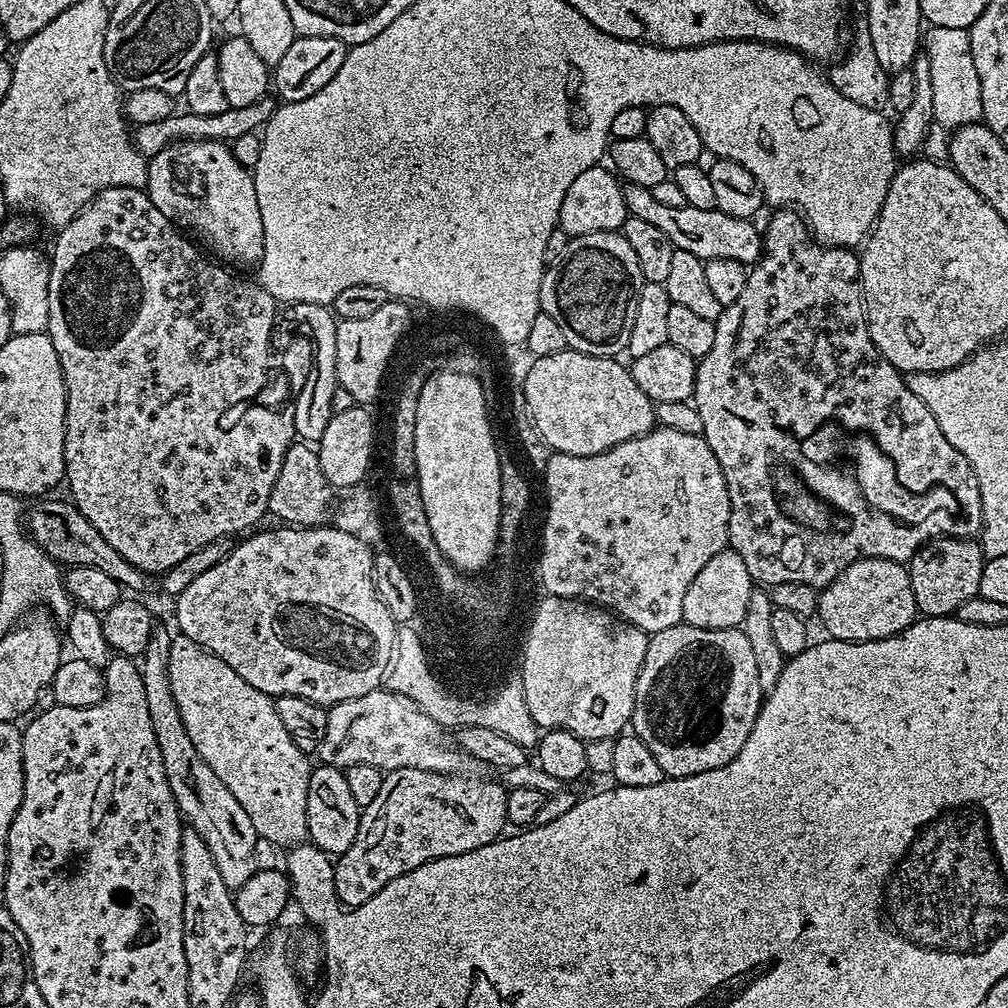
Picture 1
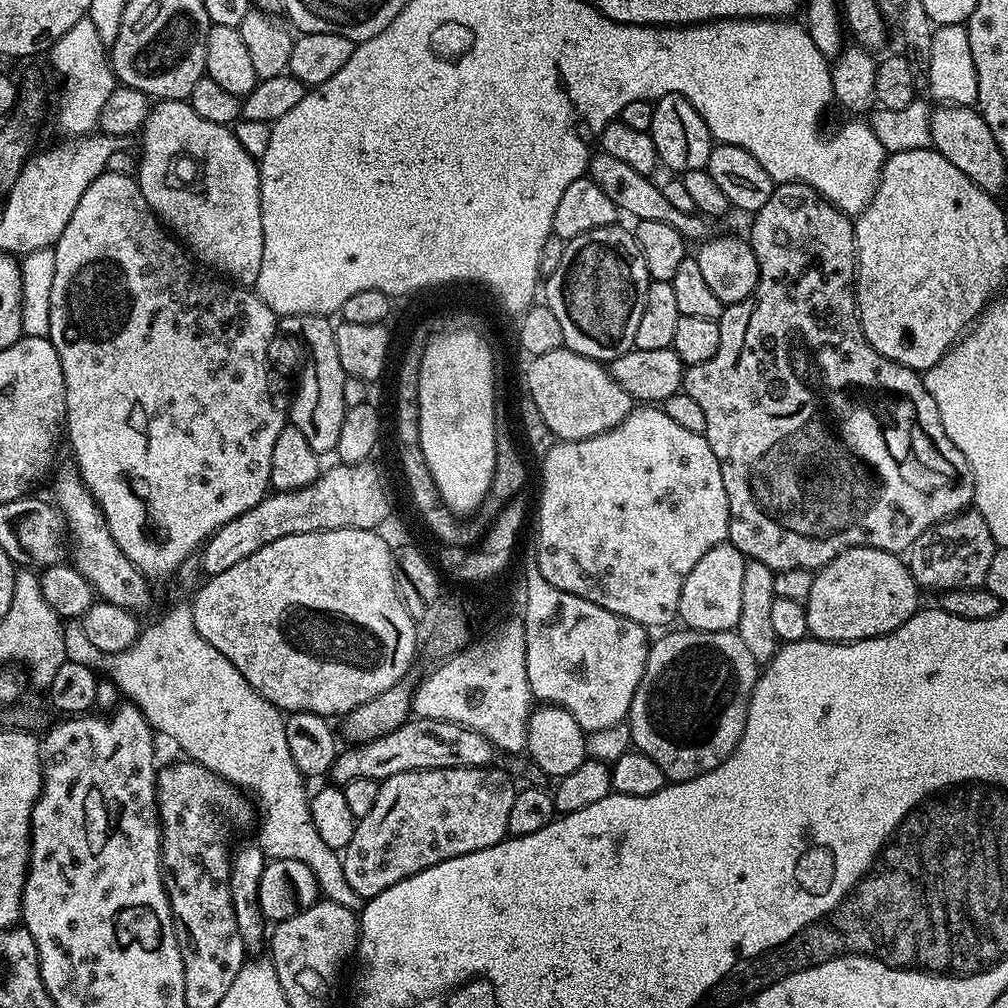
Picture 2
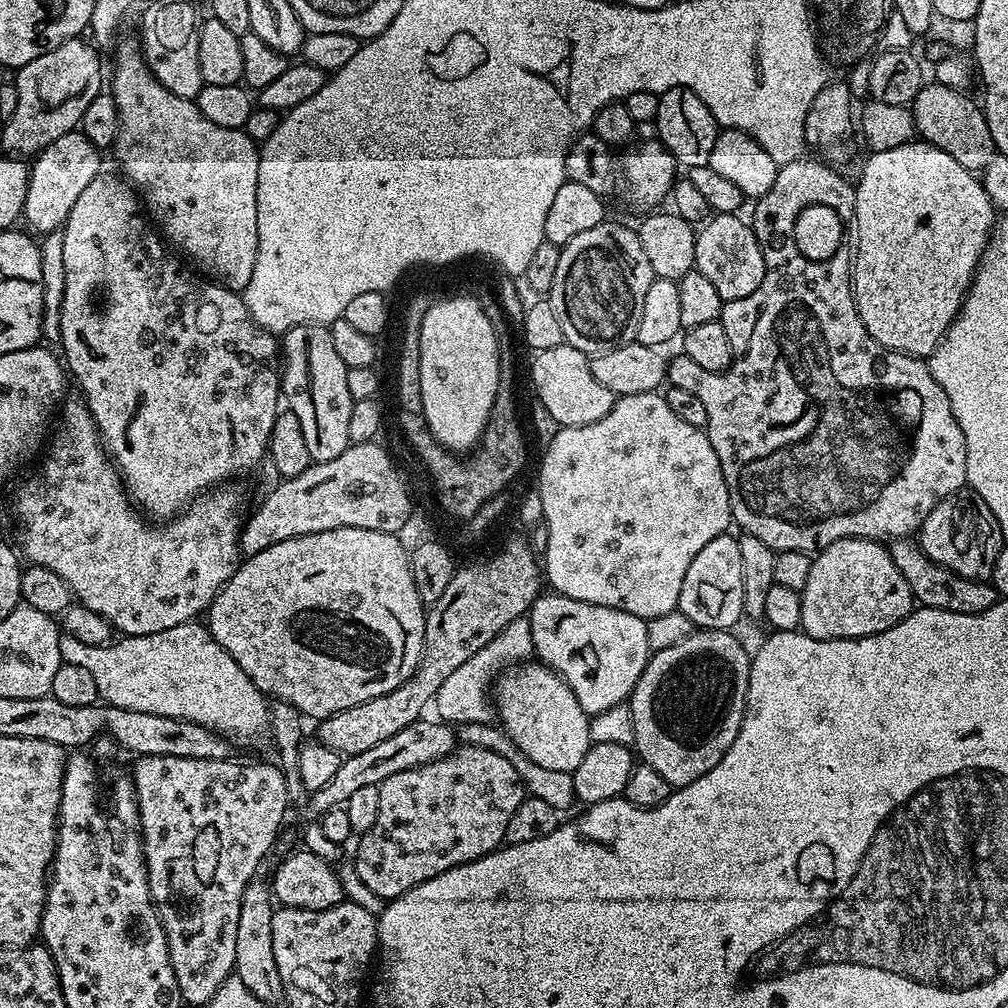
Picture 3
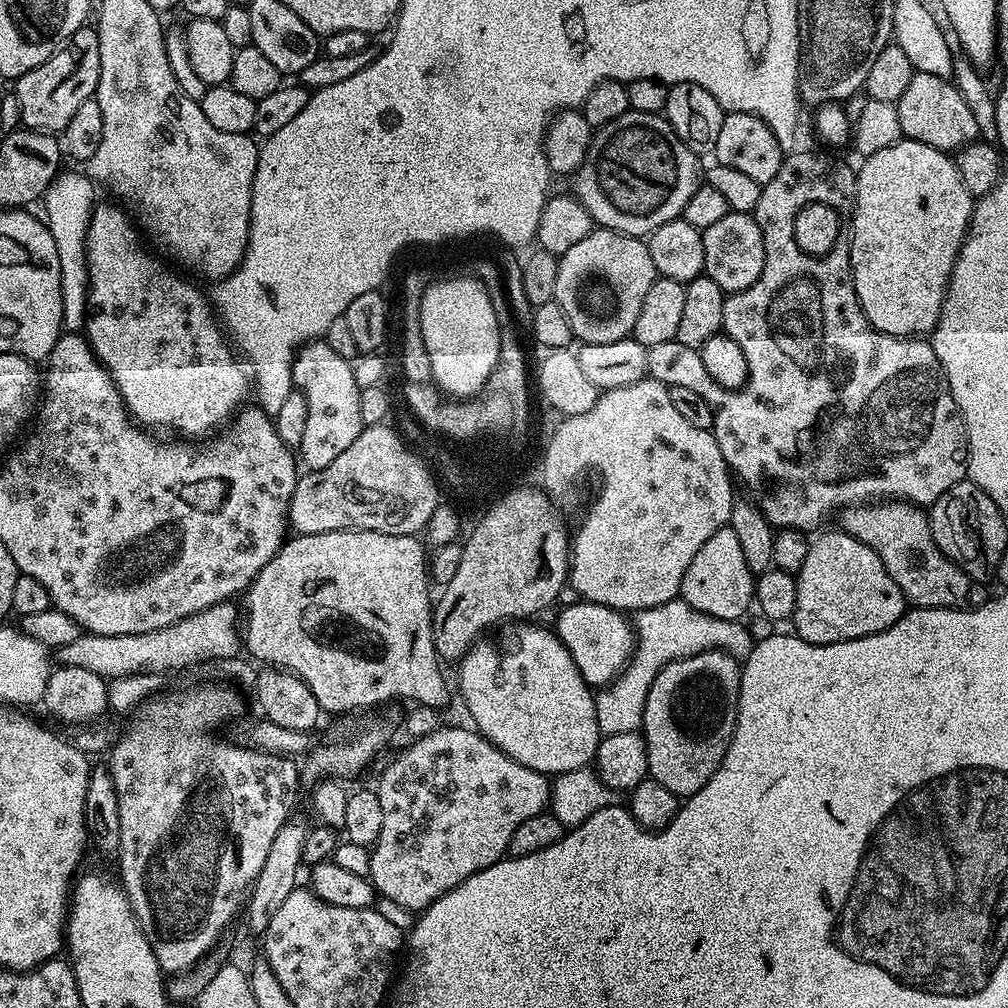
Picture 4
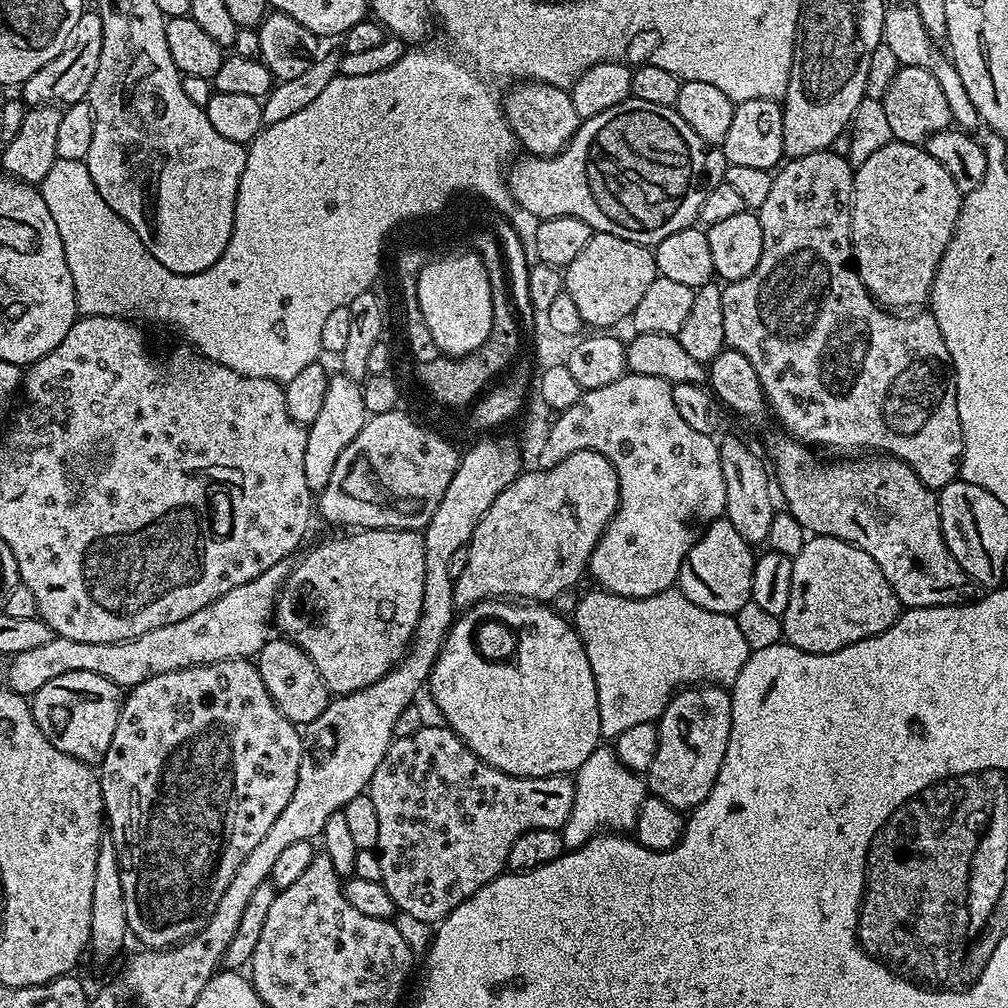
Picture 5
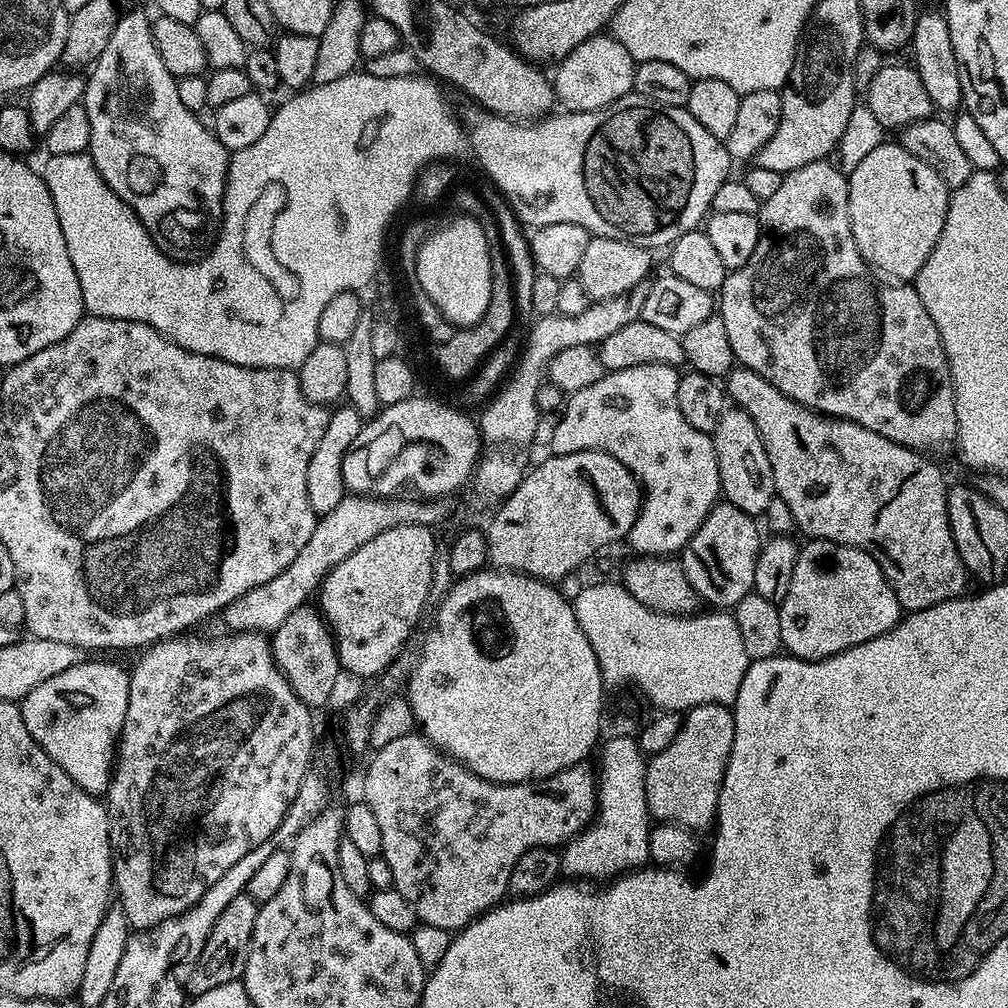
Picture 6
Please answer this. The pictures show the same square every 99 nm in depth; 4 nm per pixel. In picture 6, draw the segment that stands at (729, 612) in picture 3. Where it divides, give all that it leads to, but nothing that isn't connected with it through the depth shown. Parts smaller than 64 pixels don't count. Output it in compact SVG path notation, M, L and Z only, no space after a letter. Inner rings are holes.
M717 502L706 514L702 526L682 549L684 573L694 586L697 597L716 610L732 610L754 589L754 566L758 562L762 535L761 525L738 506Z

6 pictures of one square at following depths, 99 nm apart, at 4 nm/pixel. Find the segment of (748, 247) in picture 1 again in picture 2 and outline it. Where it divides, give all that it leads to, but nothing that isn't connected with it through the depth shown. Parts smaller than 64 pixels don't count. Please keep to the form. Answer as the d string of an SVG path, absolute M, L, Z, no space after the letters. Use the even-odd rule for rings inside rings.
M597 151L588 164L587 175L606 194L606 198L610 198L610 202L614 202L616 209L623 215L625 212L626 215L632 216L633 221L666 222L666 226L674 226L674 230L678 230L688 242L692 242L692 240L703 242L709 239L709 221L705 217L696 212L674 210L674 206L670 206L670 202L666 202L661 185L655 184L652 176L638 174L638 170L625 166L618 158L610 158L610 154Z

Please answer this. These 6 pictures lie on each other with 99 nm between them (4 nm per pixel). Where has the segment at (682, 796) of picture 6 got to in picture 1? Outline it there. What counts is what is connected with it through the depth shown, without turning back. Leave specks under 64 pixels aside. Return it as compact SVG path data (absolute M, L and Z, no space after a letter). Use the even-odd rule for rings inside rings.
M681 622L666 630L651 633L648 637L646 658L642 662L642 670L638 674L636 683L636 697L630 728L635 736L642 738L642 742L646 742L646 746L650 746L650 754L654 754L658 766L662 766L665 777L693 776L702 774L706 770L718 770L736 757L738 750L746 746L746 738L750 738L750 730L754 730L754 722L760 713L761 703L762 693L758 686L758 666L754 662L754 653L746 634L740 628L699 628Z

